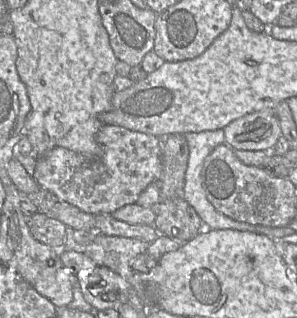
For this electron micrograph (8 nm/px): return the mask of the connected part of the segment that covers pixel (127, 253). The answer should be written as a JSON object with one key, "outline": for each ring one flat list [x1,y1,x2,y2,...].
{"outline":[[97,235,86,247,85,255,93,259,97,266,106,267,118,273,129,282,131,275,131,261,140,254,147,252,150,243,136,238]]}

